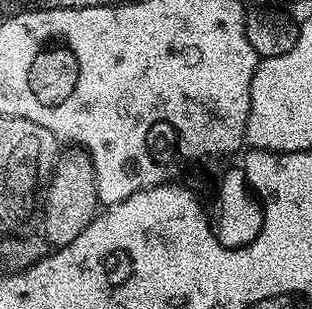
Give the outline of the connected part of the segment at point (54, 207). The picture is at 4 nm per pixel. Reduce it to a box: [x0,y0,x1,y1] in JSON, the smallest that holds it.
[43,147,98,249]

